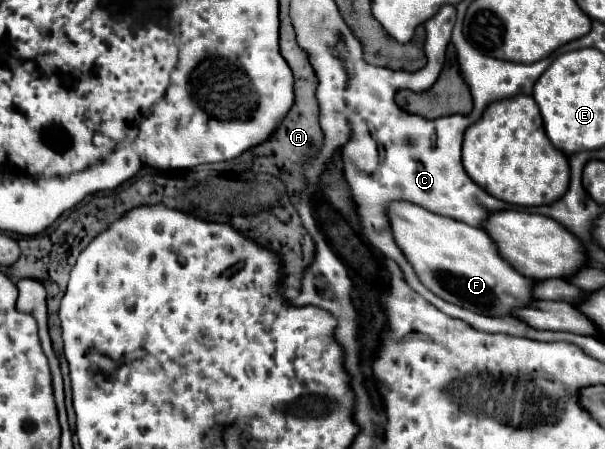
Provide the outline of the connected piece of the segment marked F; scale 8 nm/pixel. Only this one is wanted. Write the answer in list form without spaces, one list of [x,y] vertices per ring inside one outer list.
[[[391,201],[385,215],[397,247],[415,269],[419,281],[441,299],[493,317],[505,317],[531,301],[535,281],[511,269],[497,255],[493,241],[483,229],[431,213],[409,201]]]

